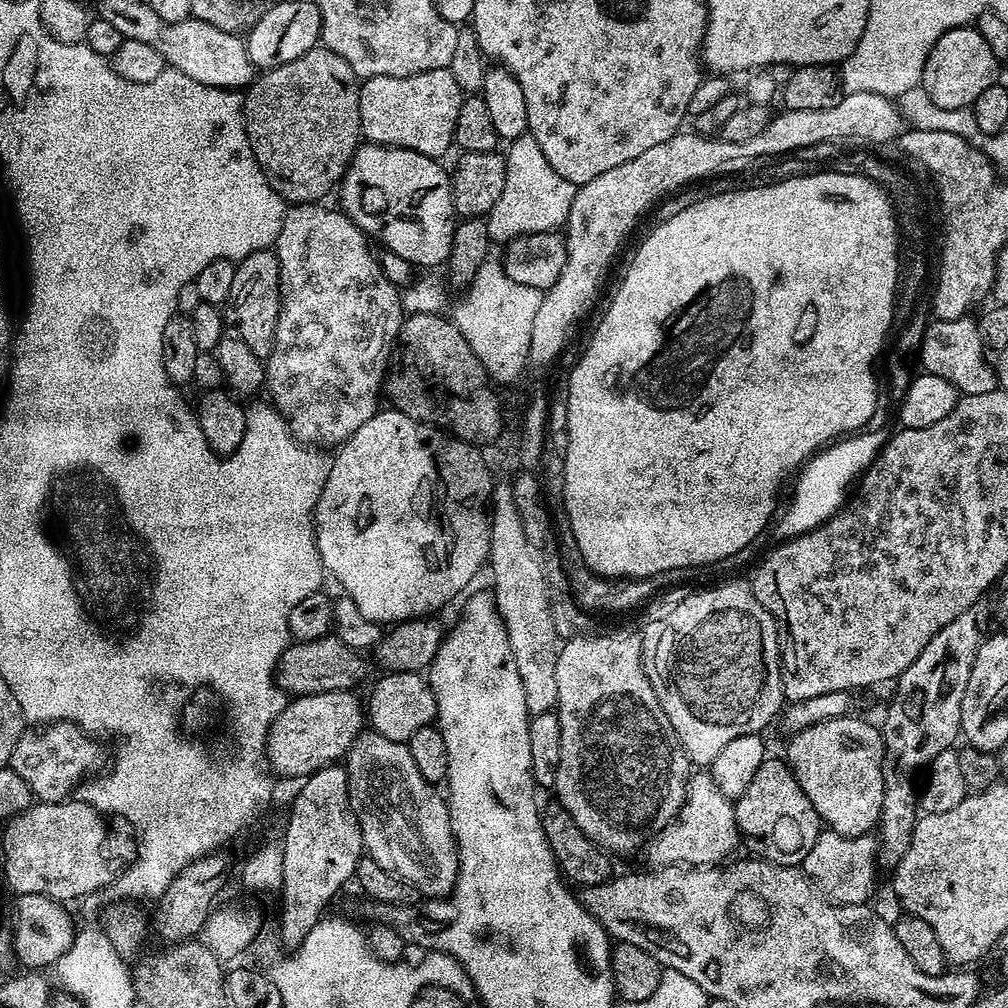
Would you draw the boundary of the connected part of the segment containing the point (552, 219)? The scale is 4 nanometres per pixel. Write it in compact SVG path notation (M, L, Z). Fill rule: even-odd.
M527 132L520 135L519 138L511 141L507 148L509 150L505 151L504 154L506 184L502 188L502 195L498 198L498 202L494 204L486 217L489 239L495 243L498 241L501 244L507 244L516 237L528 236L530 233L561 229L569 216L570 206L573 205L574 194L578 186L568 182L550 166L550 162L547 162L546 156L542 153L541 146L531 133Z

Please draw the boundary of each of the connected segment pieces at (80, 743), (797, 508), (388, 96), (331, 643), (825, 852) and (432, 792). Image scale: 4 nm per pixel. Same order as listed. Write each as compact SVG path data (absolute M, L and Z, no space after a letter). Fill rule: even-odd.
M66 720L45 724L35 730L25 731L20 737L18 746L14 746L10 767L18 774L18 778L22 778L39 803L61 804L72 794L68 792L75 793L81 784L95 777L105 767L106 756L104 760L103 750L92 740L95 739L89 733Z
M871 428L845 435L829 443L799 469L795 477L796 489L792 492L792 501L789 502L784 517L775 521L776 532L780 538L803 536L805 532L823 524L840 511L850 489L879 456L880 449L889 438L889 429Z
M449 68L426 70L409 76L370 76L360 86L360 131L365 141L373 144L388 144L392 148L414 150L433 158L443 157L443 152L453 147L456 138L456 123L465 97L464 91L454 82Z
M335 634L320 636L316 640L289 643L280 655L278 684L293 697L327 692L347 692L355 689L368 676L368 664L355 648L346 646Z
M831 830L821 831L814 842L810 854L806 854L802 871L812 882L813 888L833 904L868 904L872 891L876 888L876 872L878 873L878 840L875 835L843 836Z
M364 730L348 748L342 764L348 770L350 810L356 815L367 856L374 858L374 862L378 862L382 870L403 880L409 889L416 891L417 888L421 897L447 896L456 883L456 875L460 869L460 851L456 849L456 839L450 826L448 802L441 793L440 796L436 793L437 785L418 774L418 766L414 766L414 758L407 743L399 744L390 738L384 738L382 734Z

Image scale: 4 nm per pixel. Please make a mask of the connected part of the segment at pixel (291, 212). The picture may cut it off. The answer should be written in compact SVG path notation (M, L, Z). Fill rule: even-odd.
M320 202L294 204L285 211L282 230L274 245L278 266L280 267L280 313L276 323L272 353L266 358L264 370L266 393L268 392L269 396L267 396L267 399L272 407L280 413L280 416L286 422L286 426L292 432L292 436L301 444L309 446L328 446L324 444L339 446L354 434L354 430L358 430L358 426L363 426L365 422L370 422L370 418L376 416L381 407L382 389L388 375L388 365L396 346L396 335L399 334L400 325L406 319L401 289L392 284L390 278L386 278L386 274L380 268L377 253L375 251L372 253L373 245L370 243L369 237L365 236L358 225L349 216L345 216L343 211L337 210L335 207L333 207L334 209L323 208L324 206Z

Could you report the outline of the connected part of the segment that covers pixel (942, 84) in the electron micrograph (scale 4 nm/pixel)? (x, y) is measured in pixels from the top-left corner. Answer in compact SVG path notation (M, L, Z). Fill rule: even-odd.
M976 26L951 28L946 34L942 34L942 38L938 38L934 50L926 58L920 82L935 106L944 110L971 108L978 94L986 90L986 86L997 83L996 65L998 59L994 51L990 50L989 43Z

